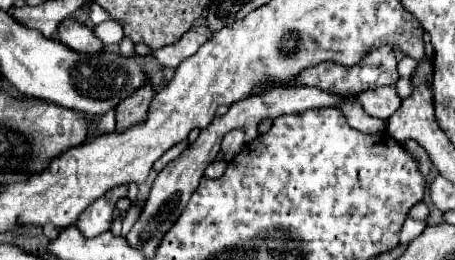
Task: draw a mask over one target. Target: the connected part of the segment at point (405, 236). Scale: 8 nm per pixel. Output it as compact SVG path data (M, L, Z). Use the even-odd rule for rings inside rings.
M406 219L406 223L404 223L404 227L402 227L402 241L412 241L412 239L416 239L422 231L424 231L424 227L426 227L426 221L416 221L416 219Z

